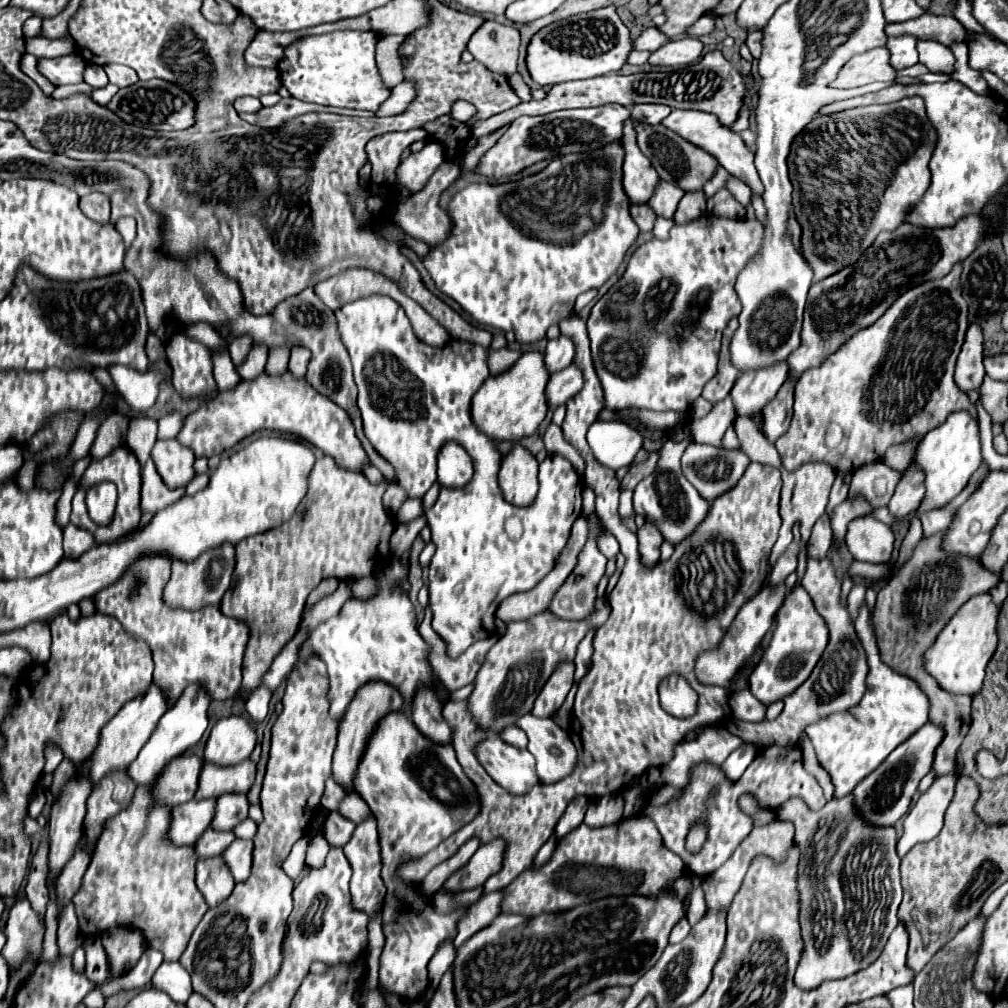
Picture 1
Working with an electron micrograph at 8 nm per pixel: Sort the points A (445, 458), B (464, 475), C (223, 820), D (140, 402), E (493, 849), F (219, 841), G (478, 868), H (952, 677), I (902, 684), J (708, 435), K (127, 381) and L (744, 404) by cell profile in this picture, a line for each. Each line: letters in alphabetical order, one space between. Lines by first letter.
A B
C
D K
E G
F
H
I
J
L

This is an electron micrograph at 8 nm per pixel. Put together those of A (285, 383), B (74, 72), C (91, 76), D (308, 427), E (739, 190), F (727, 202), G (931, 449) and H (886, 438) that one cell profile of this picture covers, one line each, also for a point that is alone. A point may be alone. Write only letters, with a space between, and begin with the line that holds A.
A D
B
C
E
F
G
H

